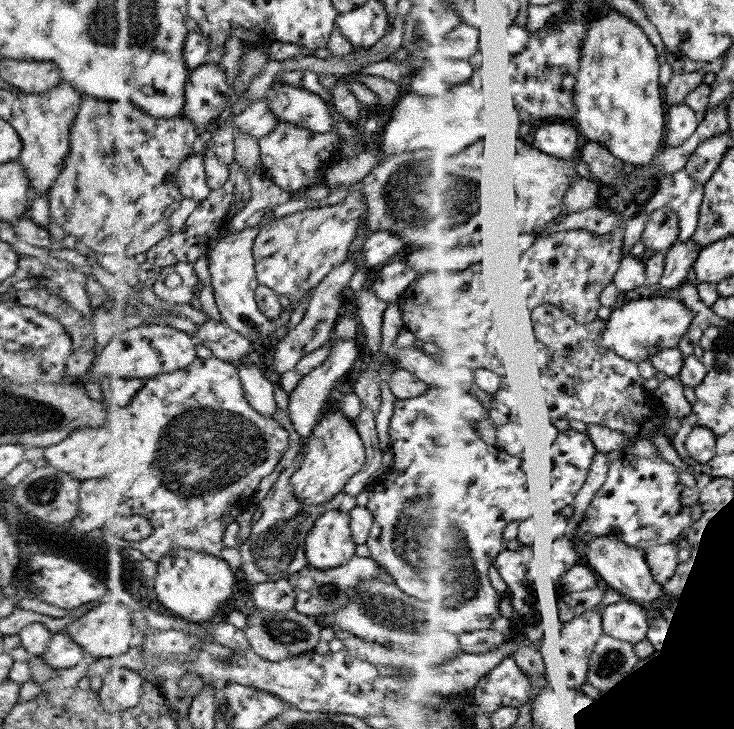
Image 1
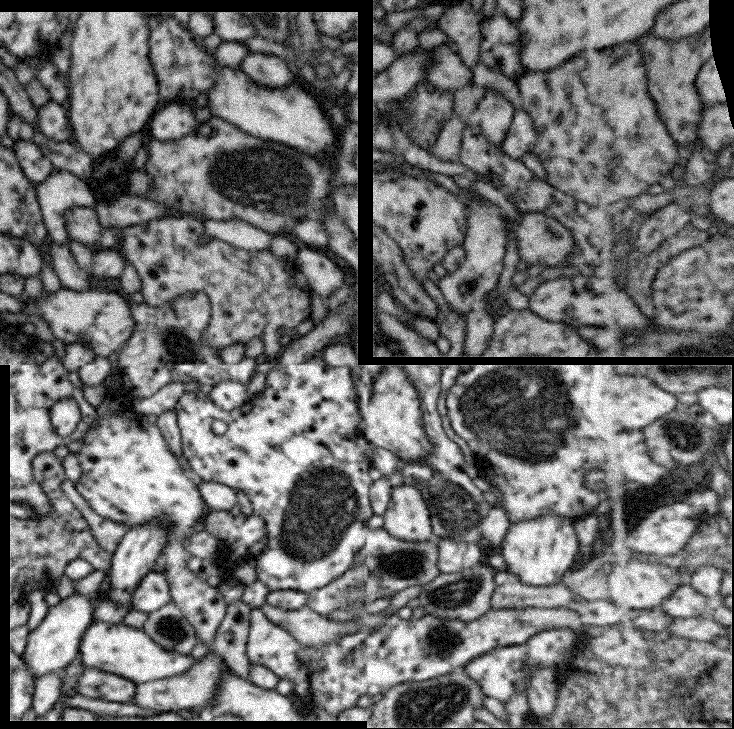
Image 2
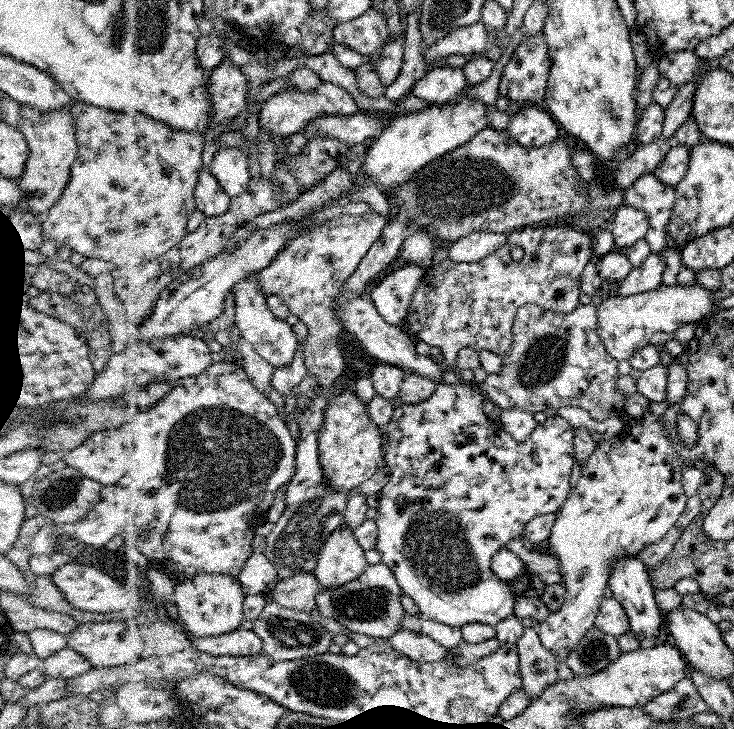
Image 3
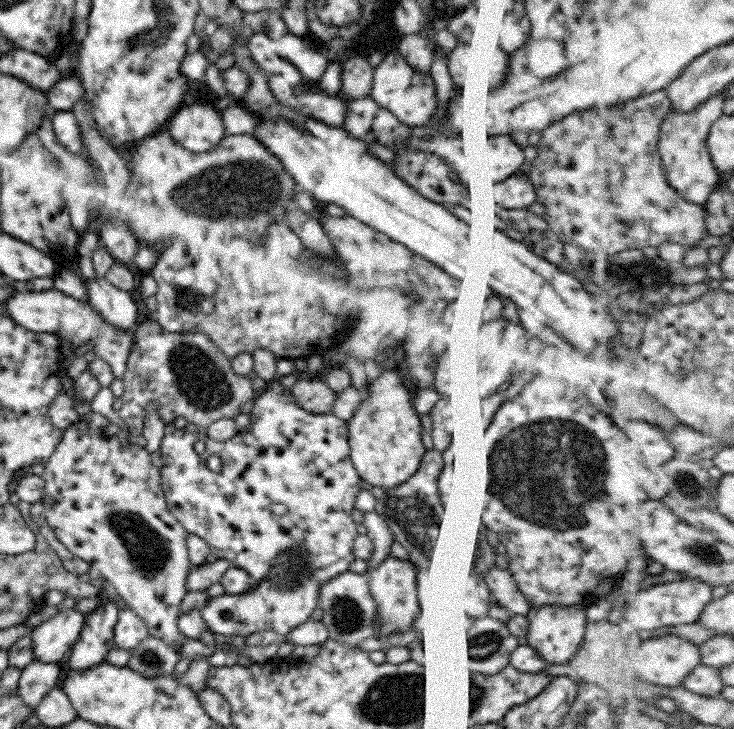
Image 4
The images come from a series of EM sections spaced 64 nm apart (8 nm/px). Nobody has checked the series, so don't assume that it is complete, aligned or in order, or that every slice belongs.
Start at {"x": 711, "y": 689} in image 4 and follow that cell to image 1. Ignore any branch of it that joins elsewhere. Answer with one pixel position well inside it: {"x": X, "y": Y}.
{"x": 61, "y": 653}

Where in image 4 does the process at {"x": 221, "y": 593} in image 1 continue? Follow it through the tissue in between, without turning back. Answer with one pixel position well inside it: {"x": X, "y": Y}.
{"x": 556, "y": 632}

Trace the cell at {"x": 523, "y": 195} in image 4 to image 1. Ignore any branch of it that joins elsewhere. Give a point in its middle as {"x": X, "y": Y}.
{"x": 190, "y": 177}

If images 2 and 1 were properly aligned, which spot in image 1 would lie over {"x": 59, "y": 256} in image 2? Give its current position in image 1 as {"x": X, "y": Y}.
{"x": 678, "y": 262}

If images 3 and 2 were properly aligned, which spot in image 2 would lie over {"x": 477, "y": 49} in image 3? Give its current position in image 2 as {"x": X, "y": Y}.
{"x": 226, "y": 37}

